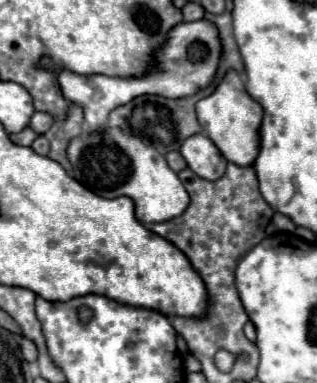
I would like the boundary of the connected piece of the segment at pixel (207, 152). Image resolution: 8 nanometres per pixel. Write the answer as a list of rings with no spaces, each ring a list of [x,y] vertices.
[[[205,134],[187,138],[181,144],[181,156],[187,160],[187,166],[205,180],[217,180],[225,174],[227,160]]]

